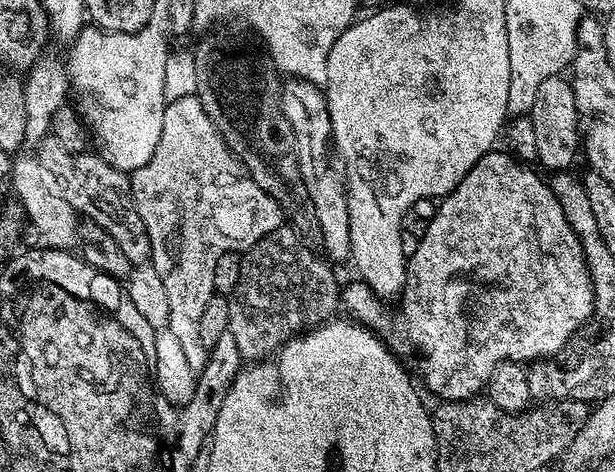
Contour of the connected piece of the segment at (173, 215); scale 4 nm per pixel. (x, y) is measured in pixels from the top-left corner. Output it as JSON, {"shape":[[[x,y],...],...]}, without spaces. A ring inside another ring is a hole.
{"shape":[[[194,94],[176,98],[167,103],[164,110],[164,127],[160,130],[160,142],[156,142],[156,154],[152,154],[152,158],[144,166],[140,166],[136,171],[129,173],[129,177],[130,193],[134,199],[134,205],[144,222],[146,233],[150,239],[149,263],[153,264],[156,274],[160,274],[160,282],[164,282],[164,290],[168,290],[168,322],[166,327],[172,330],[172,335],[180,342],[188,366],[192,366],[194,373],[202,373],[207,364],[208,349],[204,346],[204,342],[200,342],[200,317],[204,315],[204,306],[208,306],[208,302],[216,295],[212,286],[212,270],[216,270],[216,261],[229,252],[239,254],[247,252],[253,244],[260,242],[260,238],[272,234],[272,230],[283,227],[284,213],[282,207],[278,205],[276,198],[272,198],[264,190],[260,190],[260,186],[256,186],[253,178],[246,173],[246,167],[238,161],[233,148],[226,145],[224,138],[216,130],[212,118],[208,118],[204,106]]]}

